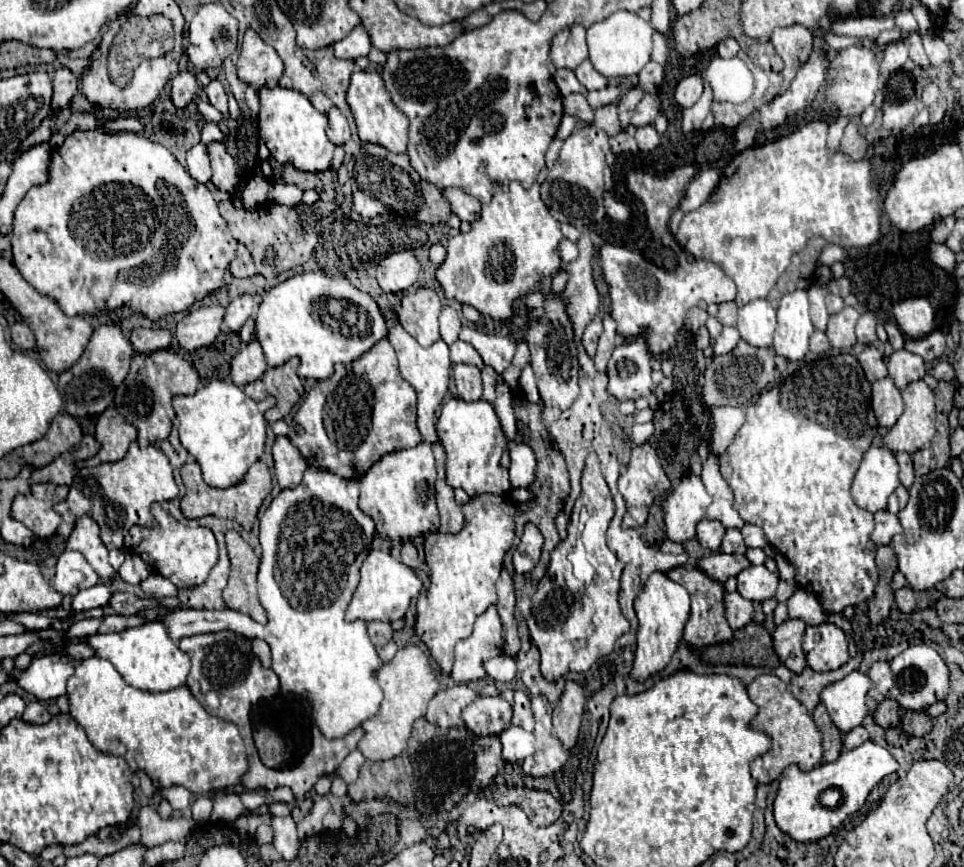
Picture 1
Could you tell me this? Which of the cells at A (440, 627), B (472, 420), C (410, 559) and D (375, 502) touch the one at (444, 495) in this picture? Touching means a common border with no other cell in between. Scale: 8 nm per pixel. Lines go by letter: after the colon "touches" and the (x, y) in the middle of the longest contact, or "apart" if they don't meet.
A: touches (462, 526)
B: touches (445, 464)
C: apart
D: touches (434, 486)

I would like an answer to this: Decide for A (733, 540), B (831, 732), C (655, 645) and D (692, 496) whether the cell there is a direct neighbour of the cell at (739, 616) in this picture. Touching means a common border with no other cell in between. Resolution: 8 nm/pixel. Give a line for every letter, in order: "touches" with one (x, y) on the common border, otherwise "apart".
A: apart
B: apart
C: apart
D: apart

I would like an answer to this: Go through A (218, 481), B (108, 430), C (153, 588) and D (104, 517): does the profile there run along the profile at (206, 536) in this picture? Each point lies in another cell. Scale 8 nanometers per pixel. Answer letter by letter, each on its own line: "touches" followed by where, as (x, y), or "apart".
A: apart
B: apart
C: touches (167, 578)
D: touches (144, 525)

